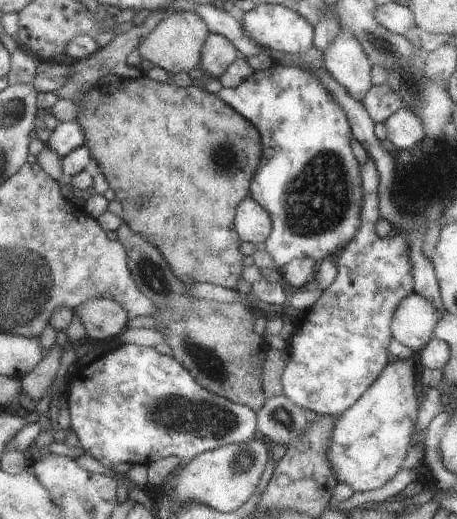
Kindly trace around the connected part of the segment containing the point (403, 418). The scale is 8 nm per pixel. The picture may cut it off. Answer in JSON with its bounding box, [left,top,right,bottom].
[327,359,419,491]

